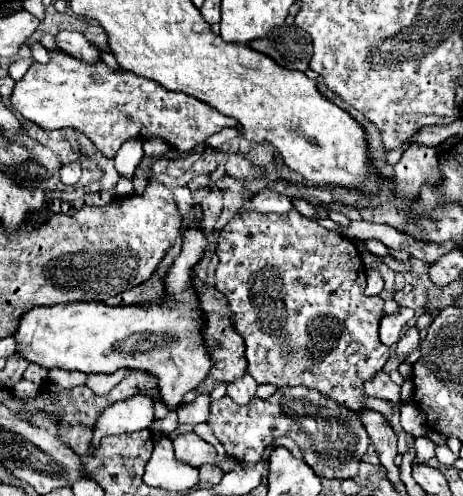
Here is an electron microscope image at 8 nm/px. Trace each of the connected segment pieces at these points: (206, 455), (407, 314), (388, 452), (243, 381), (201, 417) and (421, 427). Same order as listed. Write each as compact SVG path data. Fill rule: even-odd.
M196 432L178 434L174 438L174 452L176 452L176 458L196 468L202 464L214 464L216 460L216 450L208 442L204 442Z
M400 308L396 314L384 316L380 320L380 330L378 330L380 342L386 344L386 346L394 346L400 338L402 328L410 322L412 316L414 316L414 310L410 310L410 308Z
M364 410L360 412L360 418L370 434L370 442L382 462L382 466L392 472L394 468L398 468L394 464L394 458L398 456L398 450L396 450L396 434L394 430L388 426L386 418L380 414L380 412L374 412L374 410Z
M244 374L240 380L228 384L228 396L236 402L236 404L248 404L254 396L256 396L256 380L250 374Z
M198 394L196 402L184 404L178 410L178 426L206 422L208 420L208 414L210 414L210 396L208 394Z
M408 402L406 406L400 406L400 424L412 438L420 438L426 434L426 416L412 402Z

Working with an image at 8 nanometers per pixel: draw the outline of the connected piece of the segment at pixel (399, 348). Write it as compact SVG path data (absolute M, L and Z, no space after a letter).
M412 326L412 328L406 330L406 334L396 344L396 356L406 358L414 348L418 348L418 344L420 344L420 332L418 332L416 326Z

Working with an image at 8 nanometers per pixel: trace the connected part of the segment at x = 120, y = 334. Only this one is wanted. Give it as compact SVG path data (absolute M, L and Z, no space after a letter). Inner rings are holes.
M192 222L184 236L182 236L182 250L172 262L164 278L164 292L166 298L162 302L148 302L136 306L106 306L102 302L74 302L64 306L50 306L50 308L32 308L20 320L20 332L16 332L16 354L24 354L34 364L44 368L62 368L62 370L78 370L84 374L112 374L120 368L144 370L158 378L160 402L170 408L178 410L184 404L184 394L196 390L206 378L208 370L212 368L212 358L206 350L202 326L204 326L204 310L200 306L198 294L192 284L194 266L202 260L204 250L208 246L206 236L202 234L200 222Z

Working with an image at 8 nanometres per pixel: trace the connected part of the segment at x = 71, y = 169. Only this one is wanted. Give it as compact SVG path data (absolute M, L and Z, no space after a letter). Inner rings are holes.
M78 162L62 166L62 170L60 170L60 182L64 186L74 186L78 182L78 178L80 178L80 164Z

